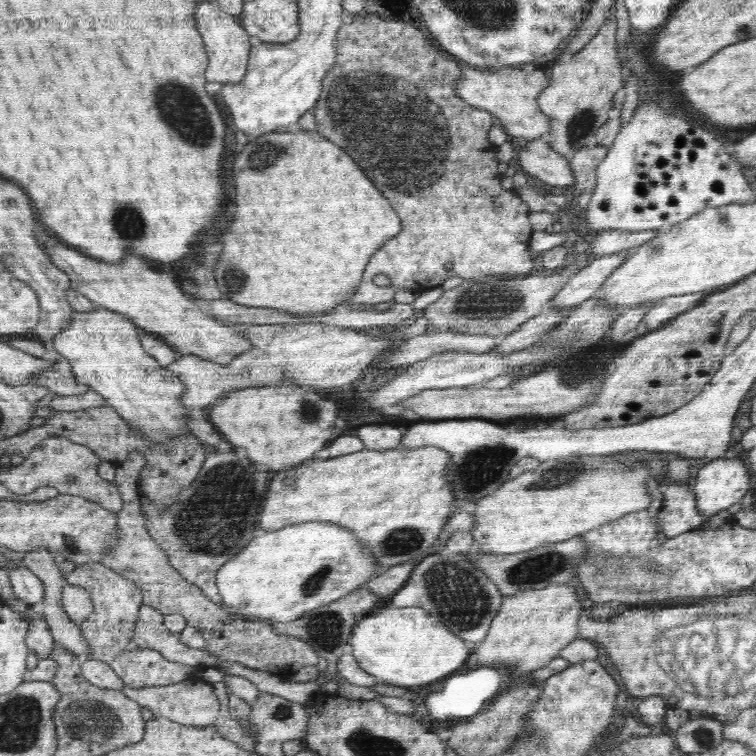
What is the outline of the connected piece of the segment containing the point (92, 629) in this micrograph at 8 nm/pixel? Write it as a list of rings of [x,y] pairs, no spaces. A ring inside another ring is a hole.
[[[86,562],[75,566],[75,569],[64,576],[68,585],[82,587],[90,591],[93,612],[80,625],[82,637],[90,645],[92,658],[110,664],[114,658],[124,652],[128,643],[132,643],[135,622],[140,608],[144,604],[144,597],[135,582],[120,576],[106,565],[98,562]]]

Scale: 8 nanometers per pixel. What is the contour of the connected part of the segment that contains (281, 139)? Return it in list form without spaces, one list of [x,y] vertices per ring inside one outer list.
[[[274,130],[274,132],[258,135],[256,140],[248,142],[244,150],[236,156],[232,162],[232,176],[234,176],[234,218],[232,224],[226,228],[226,232],[220,234],[218,242],[222,242],[222,254],[214,263],[214,272],[216,272],[216,282],[221,290],[222,296],[232,302],[240,305],[256,308],[270,308],[280,311],[286,311],[296,317],[313,317],[321,315],[335,306],[346,304],[348,296],[356,292],[358,284],[361,284],[364,268],[368,264],[372,254],[392,236],[400,232],[400,218],[392,210],[390,202],[382,196],[380,190],[370,182],[368,176],[360,170],[360,166],[338,146],[334,146],[330,140],[320,138],[317,132],[305,132],[300,130]]]

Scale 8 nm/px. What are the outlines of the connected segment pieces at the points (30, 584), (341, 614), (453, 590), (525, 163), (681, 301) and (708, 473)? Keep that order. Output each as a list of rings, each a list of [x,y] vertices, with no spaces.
[[[2,565],[12,583],[15,596],[33,608],[41,609],[44,602],[43,582],[28,567]]]
[[[358,587],[350,594],[343,596],[339,600],[320,606],[320,608],[304,613],[300,618],[290,622],[274,622],[272,628],[278,633],[302,639],[322,656],[326,656],[331,662],[338,660],[343,654],[346,654],[348,638],[352,634],[353,628],[367,615],[373,611],[372,608],[378,602],[378,595],[372,591],[364,590]]]
[[[432,552],[417,561],[406,584],[393,594],[392,606],[422,608],[448,626],[458,638],[479,643],[488,634],[492,619],[500,612],[503,598],[495,584],[464,553],[444,557]]]
[[[541,138],[529,140],[525,147],[519,147],[518,151],[515,151],[516,143],[514,145],[514,157],[518,160],[522,172],[534,176],[544,182],[544,184],[550,184],[552,186],[572,186],[575,178],[569,165],[569,158],[560,156],[557,152],[554,152],[548,143]]]
[[[708,289],[694,294],[664,298],[662,301],[652,305],[643,316],[646,330],[652,331],[660,328],[668,320],[672,320],[675,316],[694,308],[706,295],[709,295],[713,291],[713,289]]]
[[[729,455],[726,459],[716,459],[704,464],[698,470],[696,485],[693,487],[697,499],[698,511],[710,518],[720,510],[728,509],[740,502],[750,490],[751,472],[745,458],[736,458]]]

